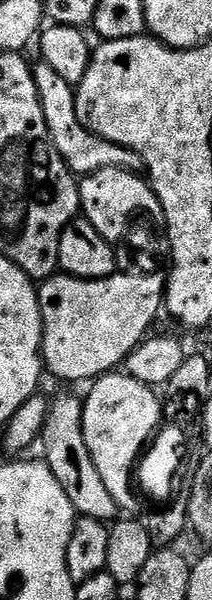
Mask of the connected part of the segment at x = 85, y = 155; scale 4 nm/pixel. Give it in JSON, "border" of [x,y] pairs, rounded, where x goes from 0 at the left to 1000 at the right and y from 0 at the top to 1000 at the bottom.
{"border":[[[203,102],[156,110],[151,127],[160,142],[179,142],[179,162],[198,168],[198,188],[217,188],[217,208],[236,215],[245,238],[344,292],[392,295],[453,288],[462,282],[509,280],[575,282],[632,293],[656,293],[679,285],[679,270],[670,262],[651,262],[651,255],[462,228],[439,218],[406,217],[387,202],[368,202],[344,140],[316,138],[269,118],[236,115],[236,108]]]}

